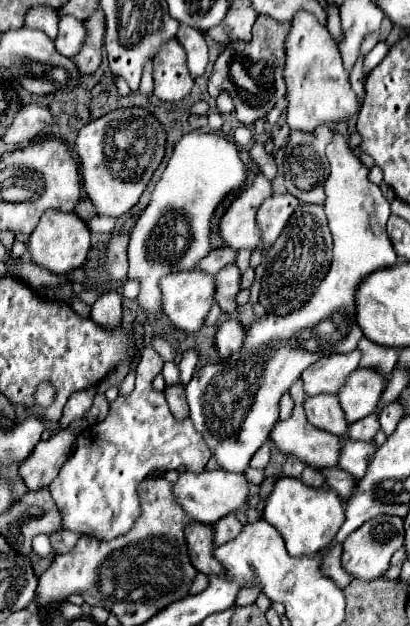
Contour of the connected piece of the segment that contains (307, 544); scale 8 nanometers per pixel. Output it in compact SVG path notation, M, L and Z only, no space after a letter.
M279 477L273 491L267 497L263 517L281 533L291 557L313 555L327 547L337 535L339 527L345 521L345 509L341 497L329 487L307 487L301 479Z

